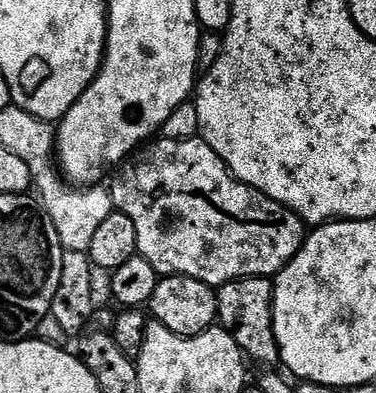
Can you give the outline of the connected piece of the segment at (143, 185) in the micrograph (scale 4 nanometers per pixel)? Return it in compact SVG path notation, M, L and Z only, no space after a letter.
M162 136L154 141L143 145L133 157L122 162L120 169L117 171L119 174L114 178L114 186L111 185L109 191L114 201L115 211L124 216L128 216L132 220L132 224L136 224L136 232L138 233L138 254L144 260L148 260L148 264L152 264L152 268L156 268L158 275L192 277L198 281L202 281L208 286L217 288L223 286L225 282L235 282L237 278L273 279L274 275L281 272L281 270L283 270L296 256L296 252L302 247L308 230L302 219L299 218L294 211L288 209L286 206L281 206L276 200L264 196L259 190L253 190L248 184L239 182L238 179L231 174L230 169L220 160L220 156L216 156L216 152L212 152L210 145L202 141L201 137L168 139Z

